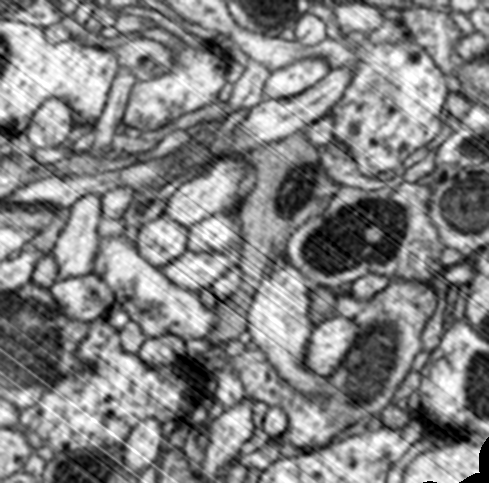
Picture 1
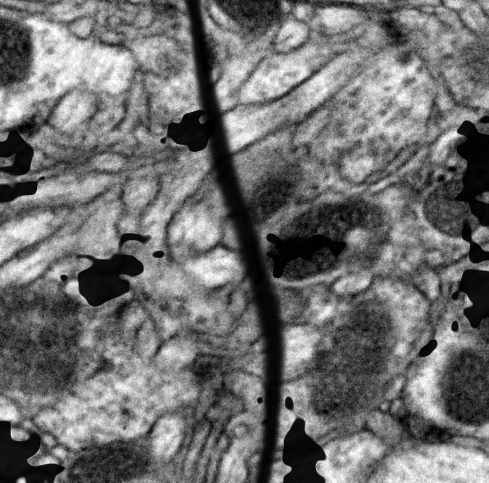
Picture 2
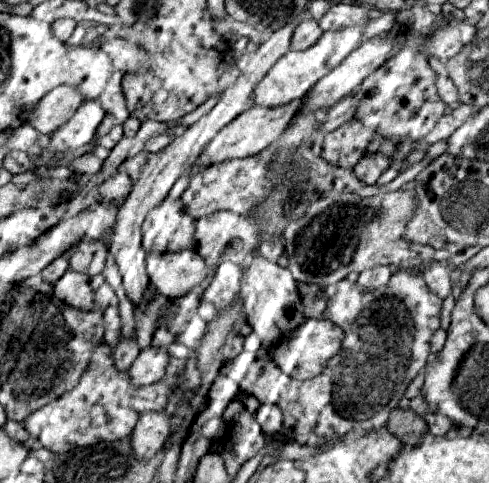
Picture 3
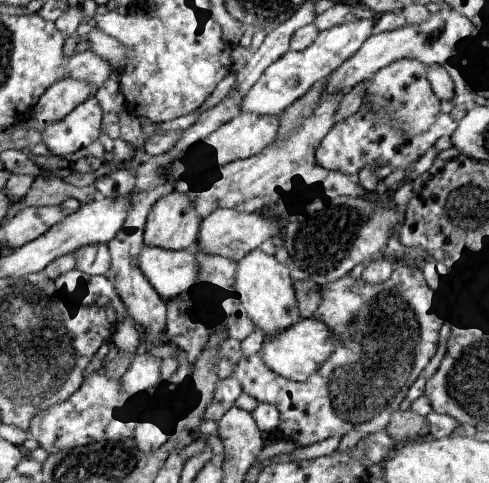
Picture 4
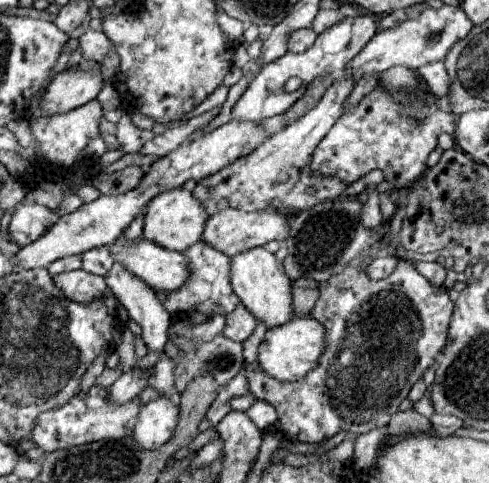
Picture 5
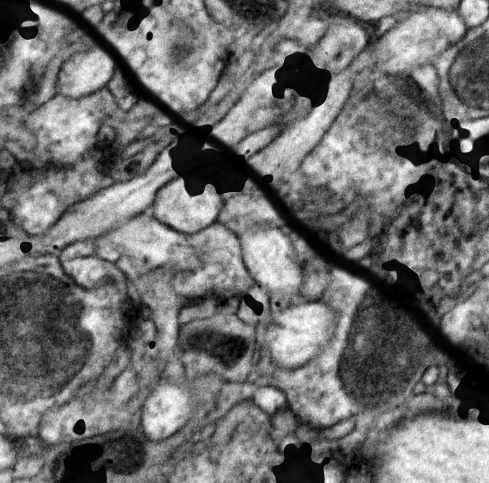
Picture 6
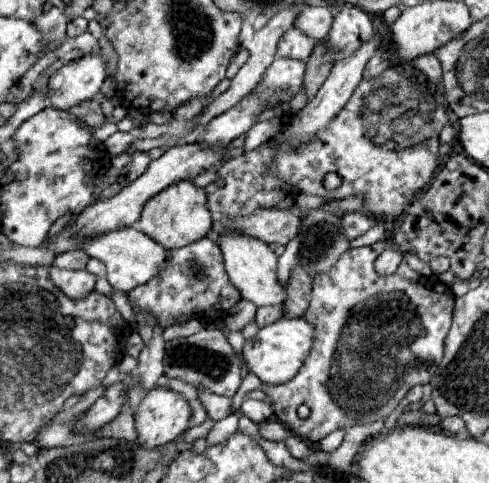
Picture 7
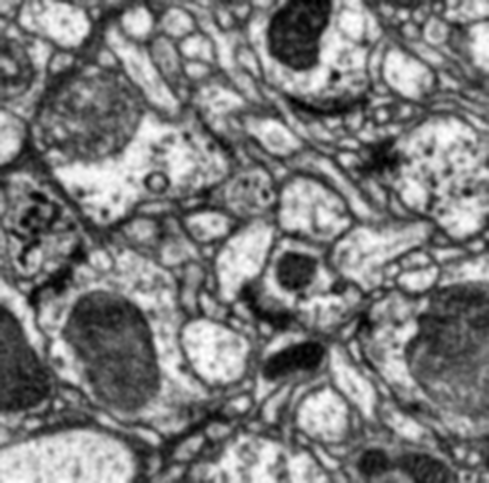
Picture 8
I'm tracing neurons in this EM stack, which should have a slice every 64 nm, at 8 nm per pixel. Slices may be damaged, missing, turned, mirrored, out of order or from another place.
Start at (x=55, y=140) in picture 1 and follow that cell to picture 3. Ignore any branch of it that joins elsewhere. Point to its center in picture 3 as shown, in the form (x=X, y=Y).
(x=59, y=106)

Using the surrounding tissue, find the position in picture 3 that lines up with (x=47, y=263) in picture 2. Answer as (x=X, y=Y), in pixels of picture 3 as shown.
(x=37, y=264)

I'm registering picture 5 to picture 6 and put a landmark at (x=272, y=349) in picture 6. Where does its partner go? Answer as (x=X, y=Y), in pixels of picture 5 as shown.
(x=259, y=365)

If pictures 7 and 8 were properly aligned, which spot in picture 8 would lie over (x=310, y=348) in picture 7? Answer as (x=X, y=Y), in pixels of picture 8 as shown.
(x=178, y=348)

